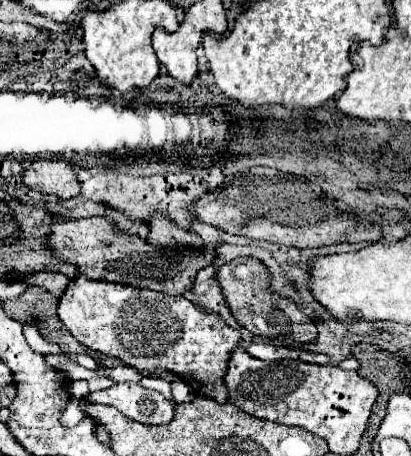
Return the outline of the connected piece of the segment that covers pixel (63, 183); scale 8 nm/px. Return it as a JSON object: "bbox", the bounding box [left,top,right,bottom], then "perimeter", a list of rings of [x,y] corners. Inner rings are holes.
{"bbox":[23,160,81,200],"perimeter":[[[35,160],[27,170],[23,170],[23,184],[61,200],[75,198],[81,190],[71,164],[63,160]]]}

